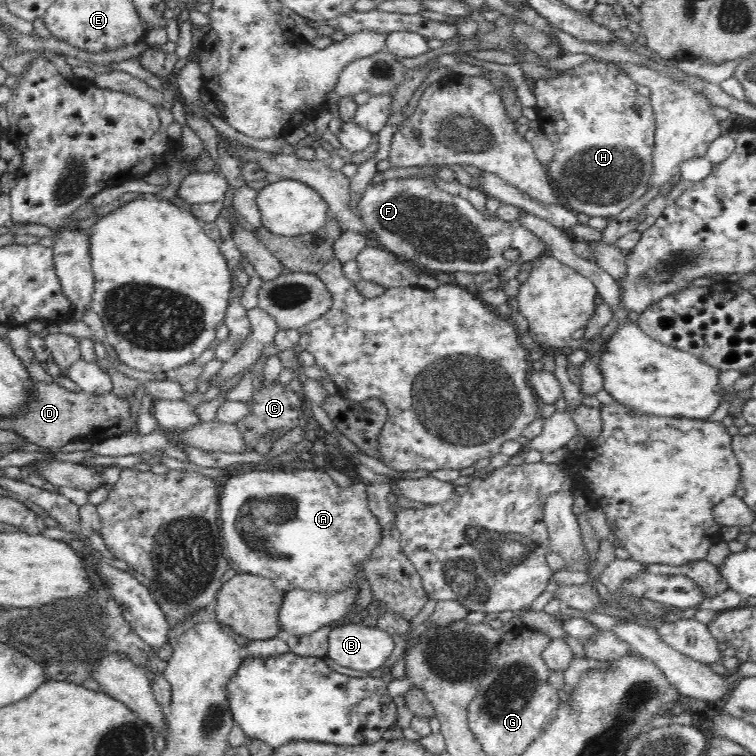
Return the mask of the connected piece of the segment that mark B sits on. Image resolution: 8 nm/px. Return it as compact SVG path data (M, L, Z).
M362 623L335 625L328 644L328 658L342 667L365 672L384 666L395 649L390 634Z

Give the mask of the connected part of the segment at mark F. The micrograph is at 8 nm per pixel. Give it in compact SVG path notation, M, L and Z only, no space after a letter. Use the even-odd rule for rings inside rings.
M396 176L394 180L370 184L358 202L356 213L364 221L366 229L374 233L377 245L392 251L403 261L412 263L418 269L430 269L451 275L455 272L466 272L472 275L484 272L500 276L501 272L512 264L522 265L525 262L532 262L548 252L546 243L538 238L536 233L524 227L518 219L501 220L495 214L491 218L486 218L468 200L440 190L435 180L428 180L428 178L399 178ZM507 248L519 250L519 259L516 262L513 263L504 258L504 251Z

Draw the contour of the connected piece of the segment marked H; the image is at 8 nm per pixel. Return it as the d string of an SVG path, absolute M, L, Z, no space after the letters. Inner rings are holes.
M590 59L589 61L580 64L580 66L575 66L574 68L562 71L562 74L555 78L535 80L535 86L532 91L537 98L537 103L534 108L537 111L542 132L548 135L548 139L555 147L554 157L550 162L548 174L551 178L552 186L560 188L559 190L564 194L562 198L566 200L568 208L576 214L584 213L588 215L588 217L611 218L617 216L626 208L629 208L634 202L636 202L636 200L639 200L644 196L646 190L648 190L649 183L651 182L650 178L653 176L654 167L653 151L655 148L656 133L653 109L654 105L652 104L650 97L643 96L638 92L636 86L638 86L638 83L636 83L628 73L624 73L620 67L614 65L614 63L596 61L596 59Z

